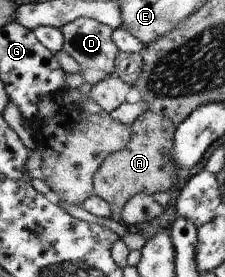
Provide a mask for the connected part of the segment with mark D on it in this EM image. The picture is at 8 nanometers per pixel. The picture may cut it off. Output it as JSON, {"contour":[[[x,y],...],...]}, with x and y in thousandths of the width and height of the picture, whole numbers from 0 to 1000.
{"contour":[[[347,61],[338,72],[289,87],[271,112],[284,141],[280,177],[356,231],[364,245],[360,267],[378,278],[378,296],[422,307],[462,274],[507,264],[516,249],[507,217],[516,217],[529,173],[498,144],[502,101],[422,76],[413,65]]]}

